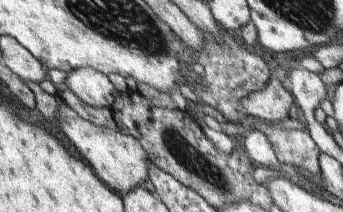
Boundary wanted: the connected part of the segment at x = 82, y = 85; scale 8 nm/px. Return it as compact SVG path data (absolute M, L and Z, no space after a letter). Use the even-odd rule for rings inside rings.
M82 66L66 73L64 84L89 106L110 109L120 94L106 75L90 66Z

